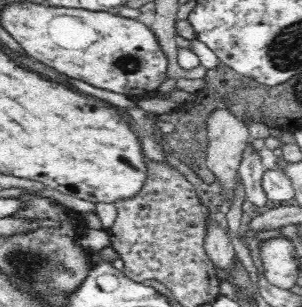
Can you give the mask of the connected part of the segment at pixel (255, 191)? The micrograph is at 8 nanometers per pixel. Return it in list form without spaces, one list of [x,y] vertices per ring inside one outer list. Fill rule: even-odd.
[[[250,139],[249,147],[244,151],[242,164],[238,167],[238,173],[241,177],[247,200],[253,203],[256,208],[264,205],[272,205],[263,190],[261,181],[263,173],[266,171],[262,166],[261,157],[258,152],[252,150],[252,141]]]

